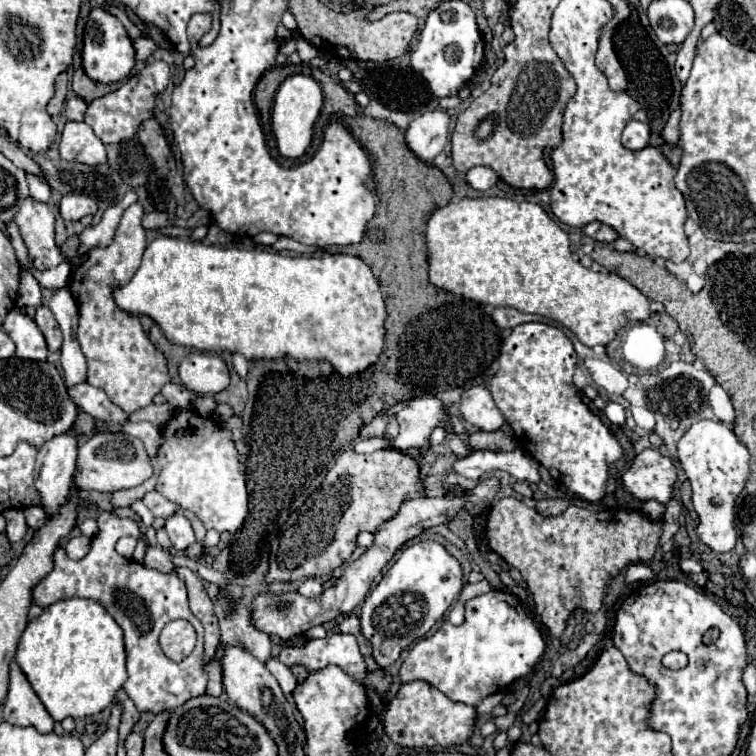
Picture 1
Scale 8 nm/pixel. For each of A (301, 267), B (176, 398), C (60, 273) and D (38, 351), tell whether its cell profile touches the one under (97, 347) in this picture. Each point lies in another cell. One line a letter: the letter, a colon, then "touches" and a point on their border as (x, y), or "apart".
A: touches (127, 283)
B: touches (163, 386)
C: touches (67, 277)
D: apart

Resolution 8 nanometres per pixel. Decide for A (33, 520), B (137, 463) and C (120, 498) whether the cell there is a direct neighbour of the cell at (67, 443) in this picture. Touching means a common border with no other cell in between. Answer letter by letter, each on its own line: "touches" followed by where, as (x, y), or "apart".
A: touches (44, 512)
B: touches (75, 464)
C: apart

